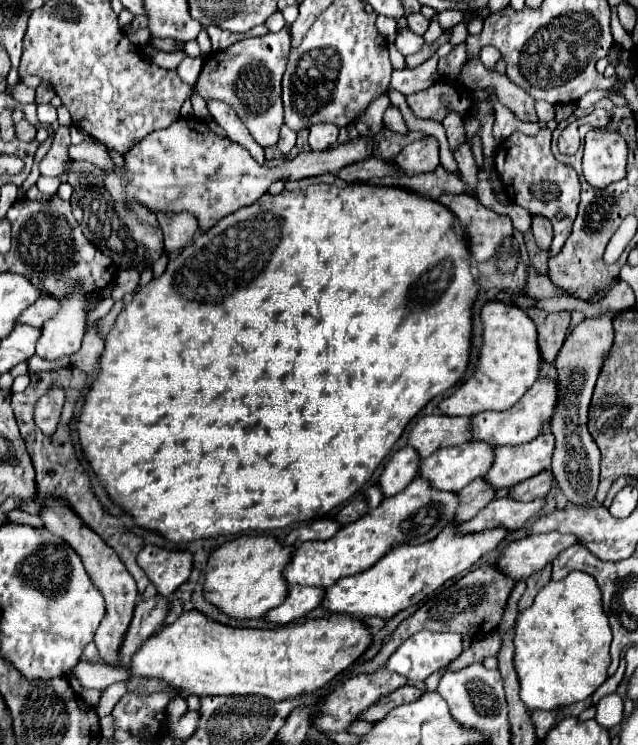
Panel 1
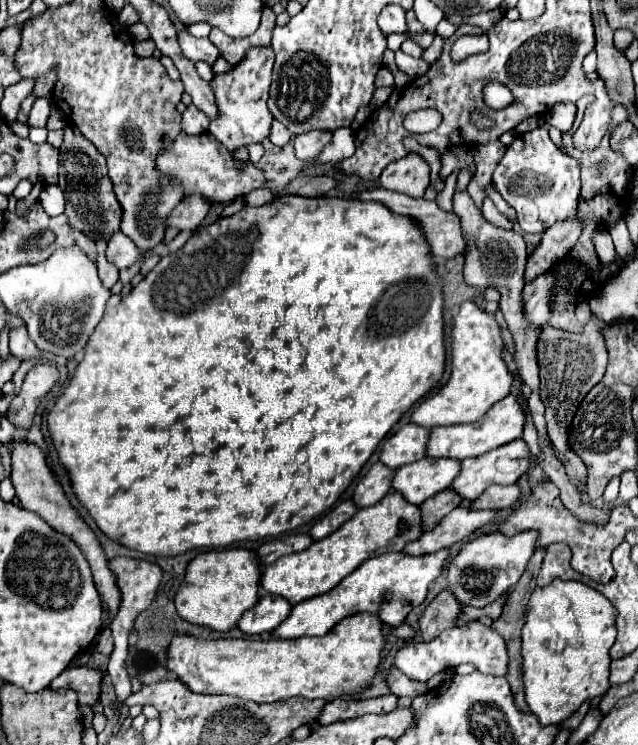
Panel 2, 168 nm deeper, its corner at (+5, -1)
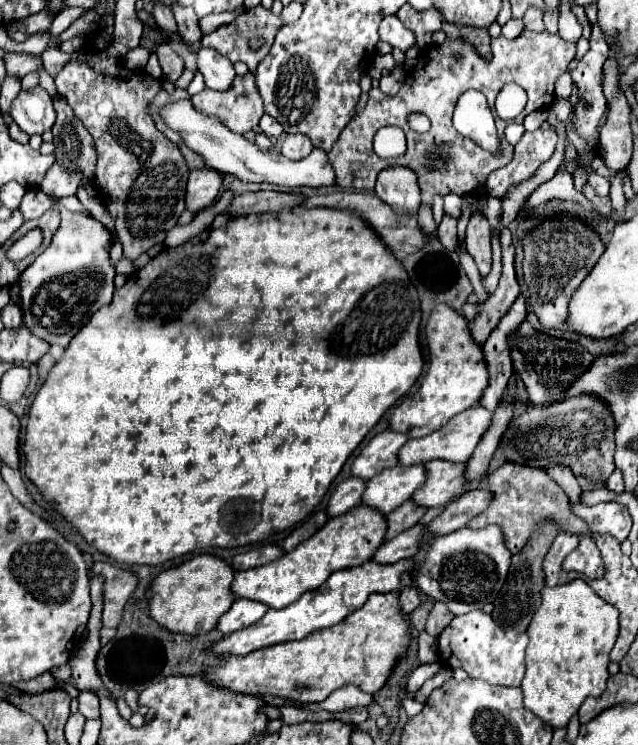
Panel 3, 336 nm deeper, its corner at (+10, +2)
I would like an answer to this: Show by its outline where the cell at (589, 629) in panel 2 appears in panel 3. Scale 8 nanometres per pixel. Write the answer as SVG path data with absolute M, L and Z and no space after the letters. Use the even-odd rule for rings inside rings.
M575 579L563 587L545 587L541 597L543 603L533 615L527 629L527 671L521 685L525 695L523 705L537 717L541 717L547 725L567 727L569 719L579 711L581 703L587 697L599 697L605 691L605 683L609 679L609 653L619 635L619 613L613 605L597 597L597 593L593 593L593 589L581 579Z

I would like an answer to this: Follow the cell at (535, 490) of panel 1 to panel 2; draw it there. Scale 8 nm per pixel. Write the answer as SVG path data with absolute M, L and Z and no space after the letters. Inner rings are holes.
M490 486L486 488L484 494L480 494L478 500L474 500L472 508L480 508L480 510L502 510L502 508L510 508L520 500L520 488L514 486Z

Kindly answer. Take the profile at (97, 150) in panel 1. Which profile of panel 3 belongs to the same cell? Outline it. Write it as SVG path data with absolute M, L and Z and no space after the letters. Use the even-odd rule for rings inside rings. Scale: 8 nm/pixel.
M193 169L187 183L187 209L201 211L209 207L221 189L223 175L213 169Z

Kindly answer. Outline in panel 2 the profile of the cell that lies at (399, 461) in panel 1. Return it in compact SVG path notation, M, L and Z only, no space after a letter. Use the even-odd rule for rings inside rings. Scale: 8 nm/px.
M382 462L372 464L368 474L358 482L358 486L354 490L352 500L356 502L356 506L366 508L366 506L374 506L374 502L380 502L390 492L394 472L396 470L386 468Z

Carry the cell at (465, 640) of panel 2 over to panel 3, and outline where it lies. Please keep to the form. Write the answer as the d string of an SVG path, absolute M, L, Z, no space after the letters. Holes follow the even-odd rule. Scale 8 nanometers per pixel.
M471 611L453 617L449 627L445 627L439 635L439 653L443 663L449 663L451 669L465 669L473 679L481 679L491 685L503 687L521 685L525 675L525 647L527 633L503 629L491 619L491 615L483 611Z

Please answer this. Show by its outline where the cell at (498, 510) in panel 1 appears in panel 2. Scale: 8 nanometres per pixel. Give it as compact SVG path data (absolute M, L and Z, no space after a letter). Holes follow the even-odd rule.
M456 508L450 512L434 530L424 532L420 540L406 544L404 552L408 554L430 554L442 548L448 548L460 540L470 538L474 532L496 520L496 510L472 510L472 508Z

